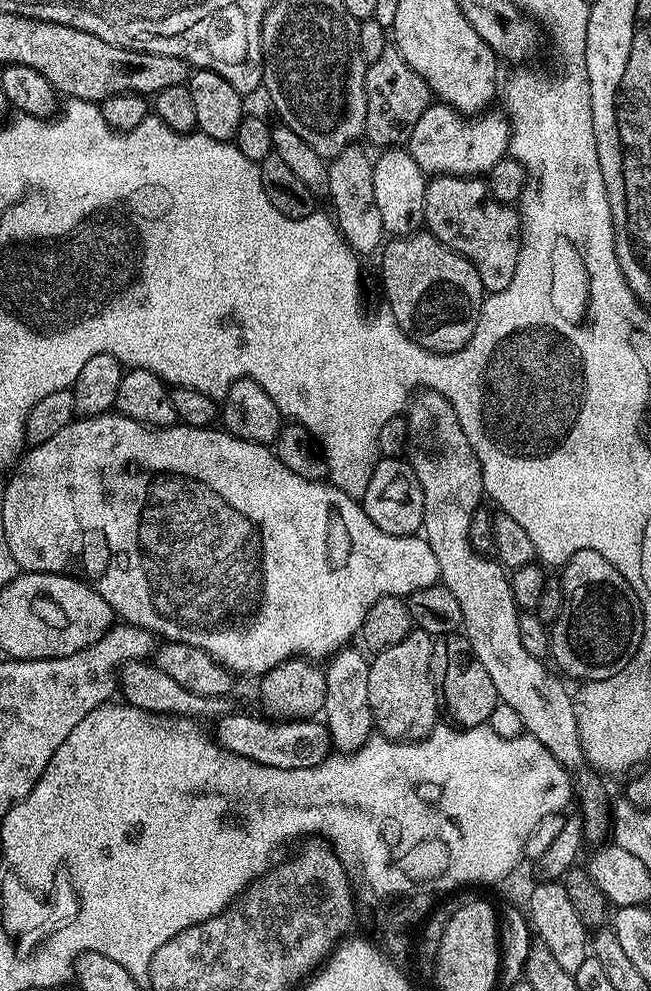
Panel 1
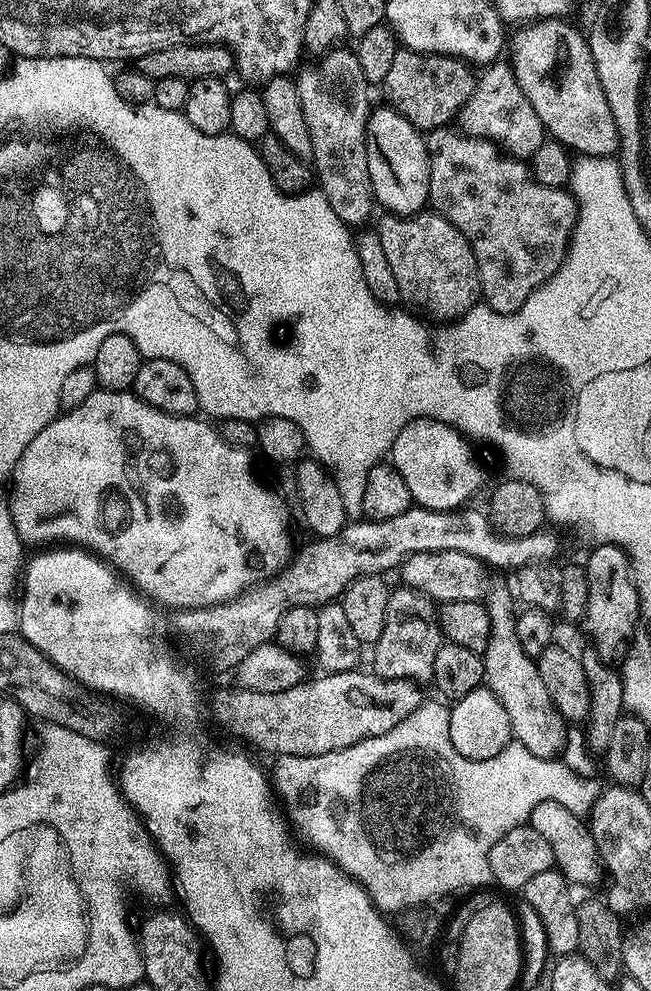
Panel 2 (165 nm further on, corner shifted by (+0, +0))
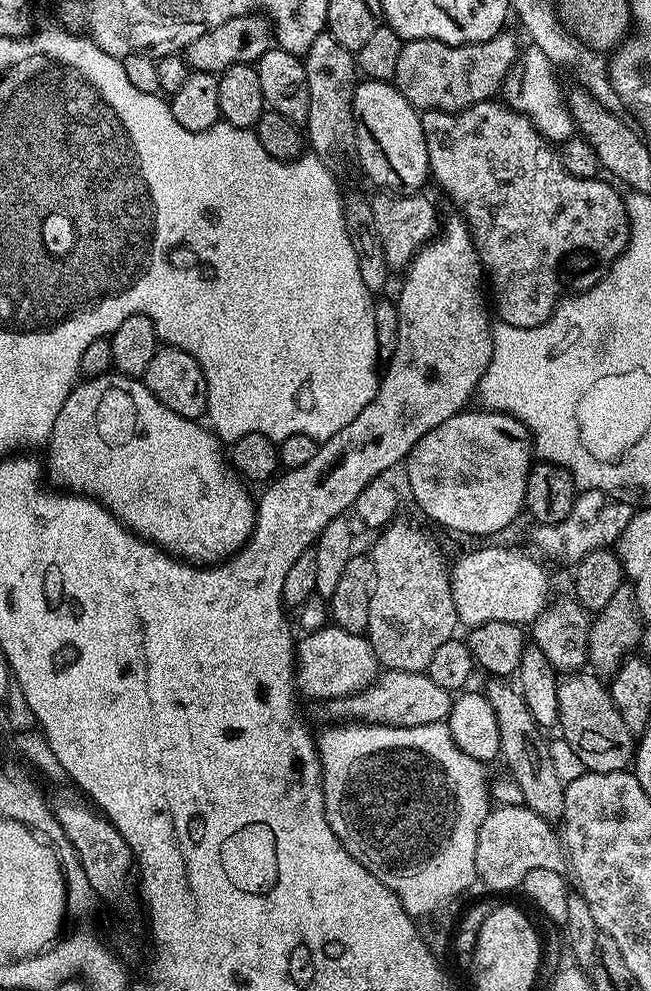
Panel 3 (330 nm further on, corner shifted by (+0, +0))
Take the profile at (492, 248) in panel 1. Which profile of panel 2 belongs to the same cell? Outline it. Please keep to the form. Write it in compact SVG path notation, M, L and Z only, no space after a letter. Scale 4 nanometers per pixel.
M445 126L435 128L433 132L427 133L426 143L428 145L428 155L430 157L430 194L428 195L428 204L431 211L437 212L446 222L450 222L470 242L470 250L474 250L474 258L478 266L478 278L480 279L480 295L483 303L493 308L495 312L510 314L530 298L530 294L539 284L544 284L560 268L560 263L564 261L568 252L568 241L570 239L572 226L576 221L577 203L573 199L571 191L563 187L551 188L545 184L539 184L532 176L529 165L525 161L516 159L515 156L505 154L491 140L481 140L478 136L469 136L463 131L455 130L451 132L451 127Z

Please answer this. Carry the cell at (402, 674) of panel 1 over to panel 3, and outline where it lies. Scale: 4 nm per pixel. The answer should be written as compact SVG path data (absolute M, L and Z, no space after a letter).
M397 518L377 536L380 537L370 549L376 581L370 594L367 638L372 643L377 665L394 672L427 673L438 646L457 635L458 617L454 606L449 561L444 561L439 546L412 520Z

